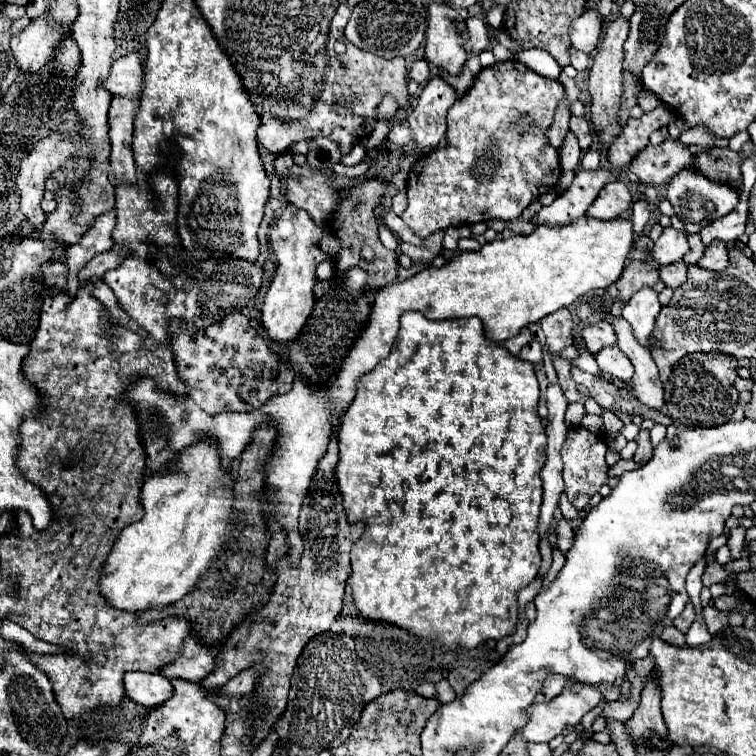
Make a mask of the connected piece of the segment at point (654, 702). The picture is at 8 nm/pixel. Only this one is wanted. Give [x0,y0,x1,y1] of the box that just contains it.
[626,678,666,746]

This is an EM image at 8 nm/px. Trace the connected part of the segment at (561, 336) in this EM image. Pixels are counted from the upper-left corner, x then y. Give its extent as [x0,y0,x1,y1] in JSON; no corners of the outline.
[540,308,574,352]

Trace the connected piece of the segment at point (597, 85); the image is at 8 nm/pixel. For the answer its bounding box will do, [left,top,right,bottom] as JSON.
[588,16,628,144]

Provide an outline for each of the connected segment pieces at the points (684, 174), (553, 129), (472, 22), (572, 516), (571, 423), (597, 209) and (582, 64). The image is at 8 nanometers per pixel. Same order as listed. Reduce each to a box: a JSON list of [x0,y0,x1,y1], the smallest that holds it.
[[666,168,738,234],[546,98,570,150],[464,18,490,56],[559,492,578,520],[566,400,584,428],[586,180,632,220],[570,46,588,70]]

